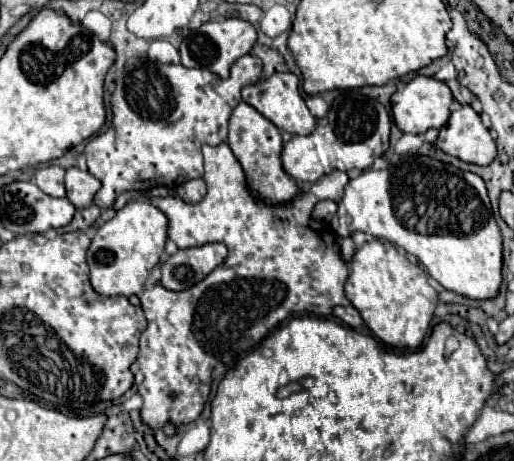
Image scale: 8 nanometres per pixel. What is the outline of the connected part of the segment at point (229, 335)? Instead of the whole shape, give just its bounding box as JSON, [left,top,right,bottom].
[130,143,350,429]

